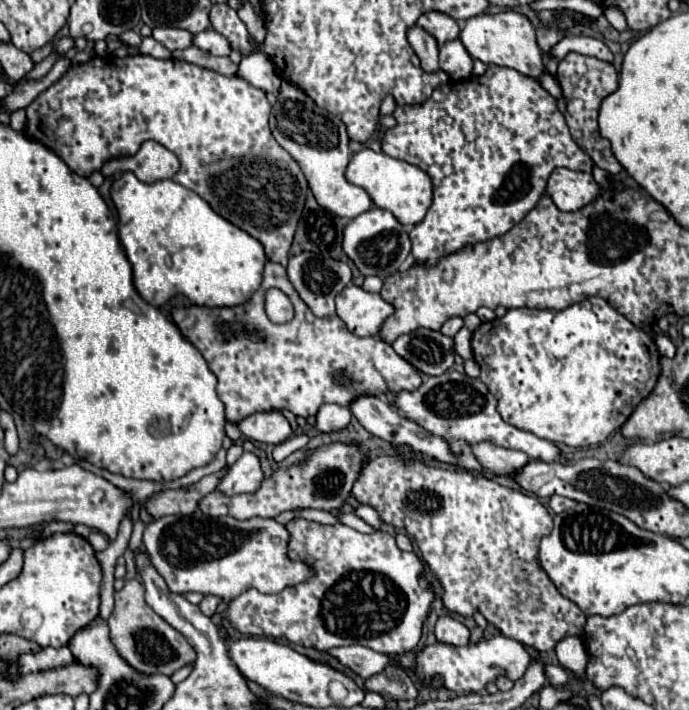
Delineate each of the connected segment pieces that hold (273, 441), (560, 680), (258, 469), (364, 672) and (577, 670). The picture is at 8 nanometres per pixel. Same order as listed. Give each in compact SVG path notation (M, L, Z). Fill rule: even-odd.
M277 411L253 413L239 423L239 429L243 437L265 445L279 445L293 435L289 421Z
M546 664L545 675L552 686L567 685L569 683L569 672L560 665Z
M245 451L237 463L229 469L229 473L219 483L219 491L225 495L239 495L239 493L253 493L259 489L263 481L263 467L259 455Z
M349 645L349 647L335 647L327 651L333 655L341 665L349 667L355 675L367 679L379 671L383 671L387 665L391 665L391 659L387 655L381 655L369 647L363 645Z
M563 637L557 643L557 659L563 667L573 671L577 677L585 675L585 665L587 665L587 649L581 637Z

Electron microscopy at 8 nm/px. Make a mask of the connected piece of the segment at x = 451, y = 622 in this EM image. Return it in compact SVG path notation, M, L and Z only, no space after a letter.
M443 615L439 617L437 625L435 625L435 637L443 643L449 645L467 645L469 643L469 629L457 621L451 615Z

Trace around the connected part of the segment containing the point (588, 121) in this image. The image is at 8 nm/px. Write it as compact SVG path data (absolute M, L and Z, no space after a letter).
M569 53L557 69L557 81L563 89L563 97L567 101L567 111L565 111L565 121L571 129L573 139L577 141L577 145L581 145L581 149L595 161L597 167L617 175L623 171L621 163L615 159L613 151L611 151L611 143L601 137L599 133L599 125L597 125L597 113L599 113L599 105L601 101L609 95L617 91L617 73L613 69L611 63L599 61L595 57L585 57L579 53Z

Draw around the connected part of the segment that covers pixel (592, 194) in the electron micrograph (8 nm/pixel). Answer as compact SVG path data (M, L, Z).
M555 169L547 183L547 195L561 211L579 211L589 201L595 201L599 193L601 189L591 173L571 169Z

